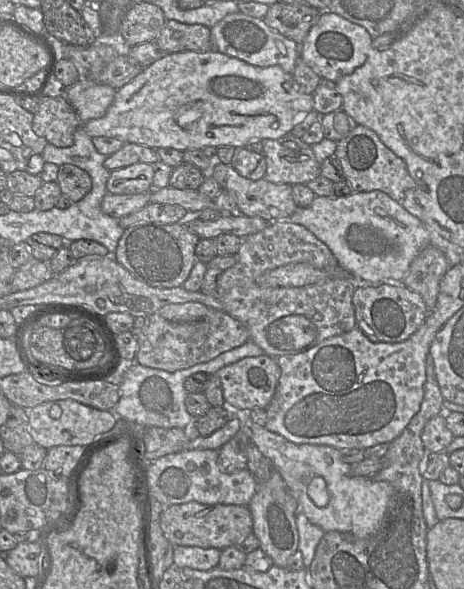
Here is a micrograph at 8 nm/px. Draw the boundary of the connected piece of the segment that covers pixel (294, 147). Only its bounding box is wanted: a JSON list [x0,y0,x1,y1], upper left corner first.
[263,134,320,184]

